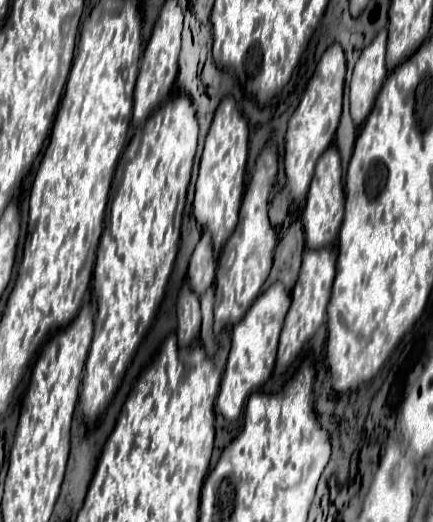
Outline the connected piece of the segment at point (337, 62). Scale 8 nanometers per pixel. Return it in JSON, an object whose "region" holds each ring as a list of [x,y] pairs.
{"region":[[[334,43],[322,55],[322,59],[320,59],[312,79],[308,81],[308,87],[306,87],[302,99],[300,99],[300,105],[296,107],[296,111],[292,113],[292,117],[288,121],[286,155],[284,155],[286,183],[284,183],[284,189],[270,203],[270,221],[274,227],[282,227],[284,221],[300,207],[302,199],[306,199],[316,161],[334,141],[334,133],[336,133],[336,127],[340,123],[340,113],[342,113],[344,75],[346,75],[344,51],[338,43]]]}

